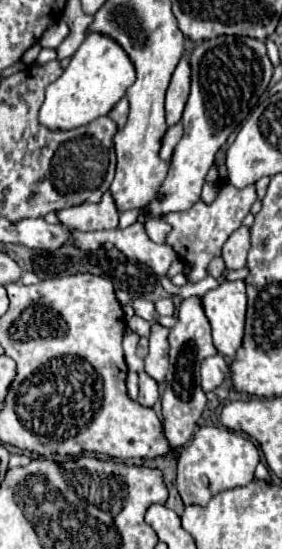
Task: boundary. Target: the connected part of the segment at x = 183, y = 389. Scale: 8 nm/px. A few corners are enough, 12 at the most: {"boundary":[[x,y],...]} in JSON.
{"boundary":[[198,296],[170,328],[162,394],[168,446],[190,440],[206,406],[200,362],[216,354]]}

